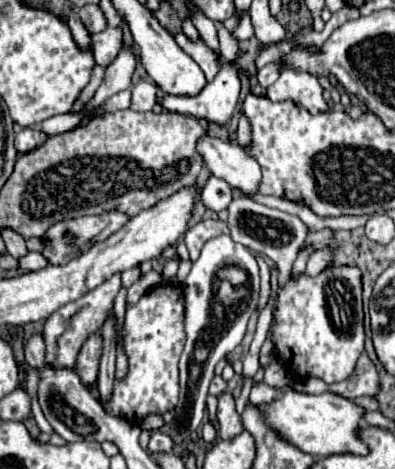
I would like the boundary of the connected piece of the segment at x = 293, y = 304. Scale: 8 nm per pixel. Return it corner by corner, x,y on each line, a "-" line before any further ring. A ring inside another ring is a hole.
356,266
326,268
316,278
290,278
278,298
274,316
276,354
302,378
316,376
328,384
346,380
364,350
362,274

